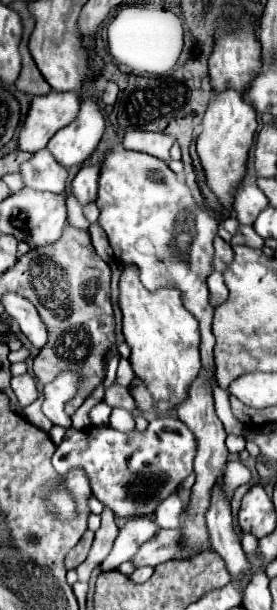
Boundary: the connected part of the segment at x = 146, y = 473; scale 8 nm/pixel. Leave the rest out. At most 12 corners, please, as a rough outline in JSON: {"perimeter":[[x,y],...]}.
{"perimeter":[[178,418],[88,426],[52,457],[120,518],[152,516],[192,474]]}

